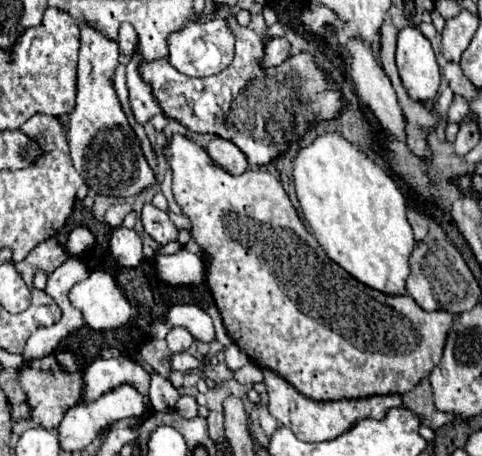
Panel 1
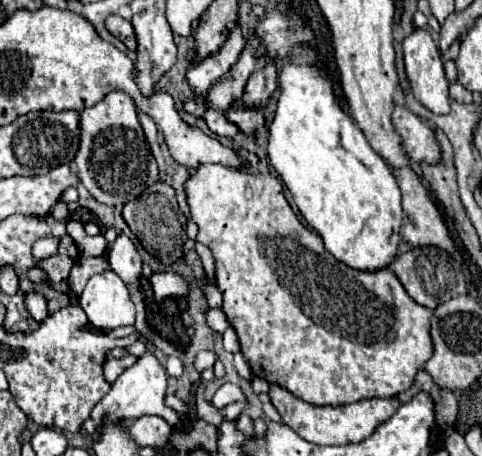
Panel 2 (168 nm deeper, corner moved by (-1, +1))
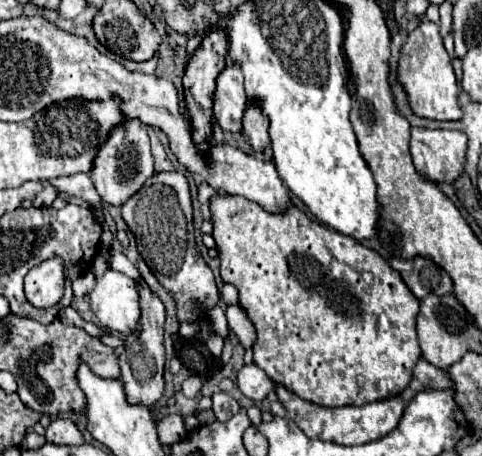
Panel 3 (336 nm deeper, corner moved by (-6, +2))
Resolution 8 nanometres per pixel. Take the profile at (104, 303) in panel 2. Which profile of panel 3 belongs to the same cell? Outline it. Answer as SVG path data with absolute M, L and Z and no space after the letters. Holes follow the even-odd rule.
M105 270L89 294L91 310L97 320L111 332L133 332L139 324L137 284L129 276Z

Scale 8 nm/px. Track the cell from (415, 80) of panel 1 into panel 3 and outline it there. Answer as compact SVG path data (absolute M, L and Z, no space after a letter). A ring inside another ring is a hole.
M423 20L413 32L407 34L407 40L399 52L397 80L403 86L409 106L415 116L427 120L459 120L463 116L457 96L457 78L451 68L451 58L443 48L443 40L439 36L439 26L431 20Z

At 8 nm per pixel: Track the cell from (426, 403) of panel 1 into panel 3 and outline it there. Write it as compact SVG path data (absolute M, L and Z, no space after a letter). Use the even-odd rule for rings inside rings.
M423 356L417 360L415 368L413 368L413 378L411 382L407 384L407 388L401 392L401 398L409 404L411 398L417 394L417 392L423 392L423 390L445 390L445 388L453 388L453 382L451 378L447 378L447 374L429 364Z

